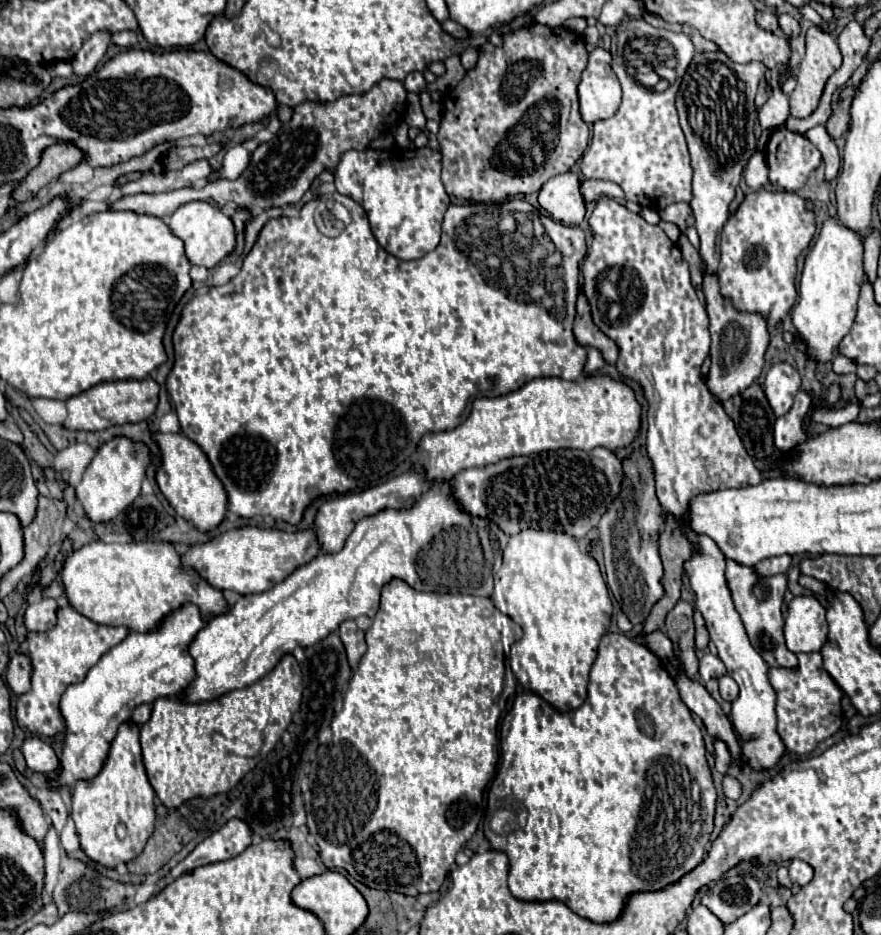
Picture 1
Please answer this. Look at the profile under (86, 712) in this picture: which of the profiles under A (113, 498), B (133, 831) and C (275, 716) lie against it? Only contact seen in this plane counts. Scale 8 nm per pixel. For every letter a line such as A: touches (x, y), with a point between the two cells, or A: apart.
A: apart
B: touches (104, 761)
C: touches (164, 696)

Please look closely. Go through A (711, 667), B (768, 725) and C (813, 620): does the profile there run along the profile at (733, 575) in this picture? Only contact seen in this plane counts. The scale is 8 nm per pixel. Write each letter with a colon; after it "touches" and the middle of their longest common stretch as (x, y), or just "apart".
A: apart
B: touches (742, 620)
C: touches (784, 637)

